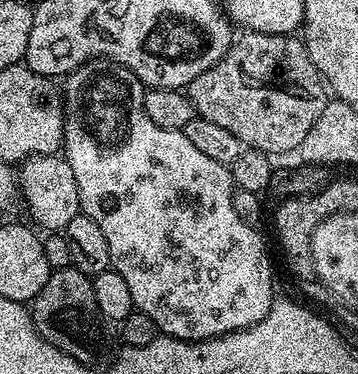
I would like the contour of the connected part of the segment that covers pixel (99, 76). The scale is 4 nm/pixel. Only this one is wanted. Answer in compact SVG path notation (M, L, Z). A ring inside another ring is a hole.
M94 58L63 82L62 156L74 171L81 211L102 228L110 244L111 269L126 280L133 307L150 316L161 335L187 342L258 324L274 301L272 258L259 229L247 226L234 212L231 169L194 148L183 130L158 128L144 110L146 87L128 67Z

